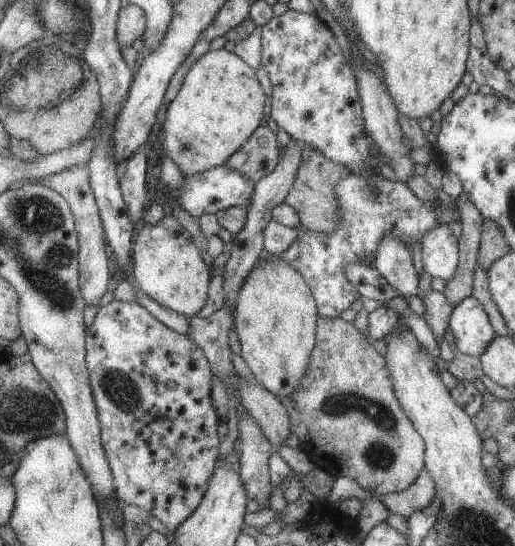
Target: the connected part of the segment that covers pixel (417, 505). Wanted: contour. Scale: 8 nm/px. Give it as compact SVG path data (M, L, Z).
M422 468L416 479L398 493L389 493L377 498L389 514L396 513L402 517L410 517L412 513L423 510L435 495L435 485L430 473Z

